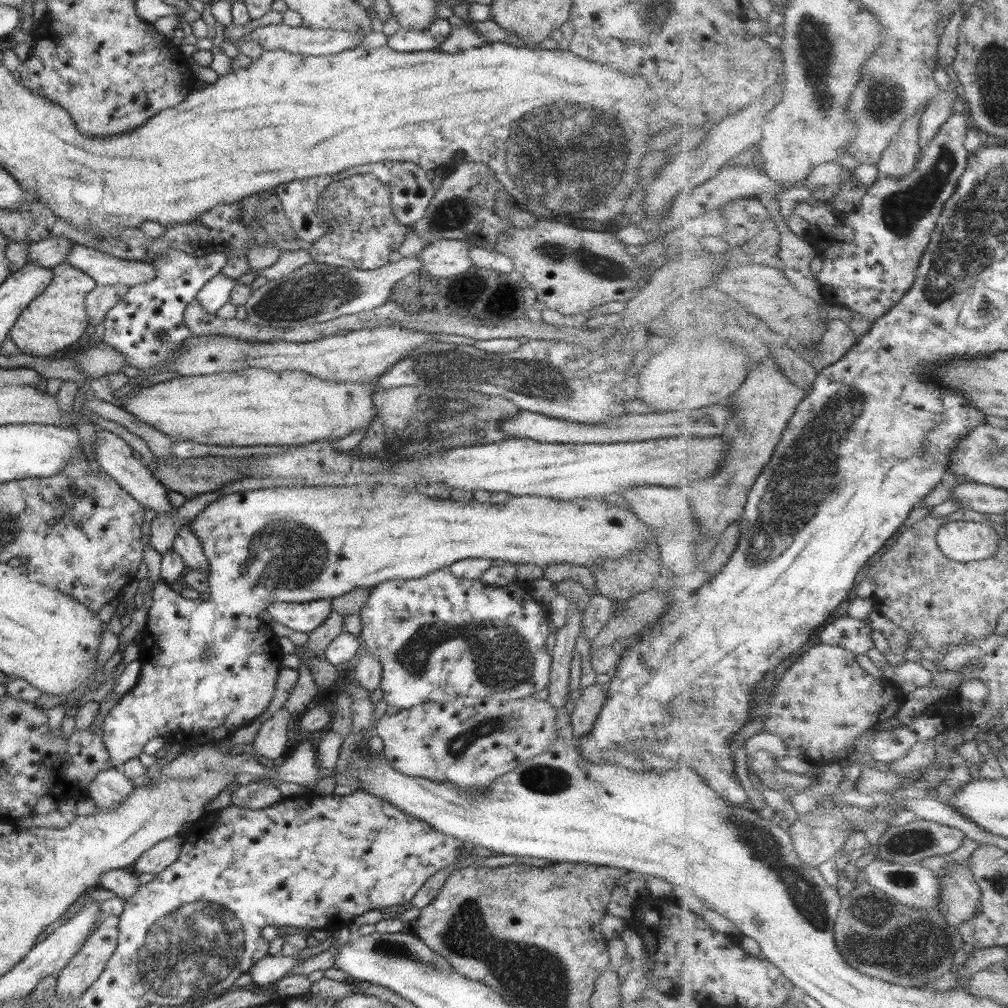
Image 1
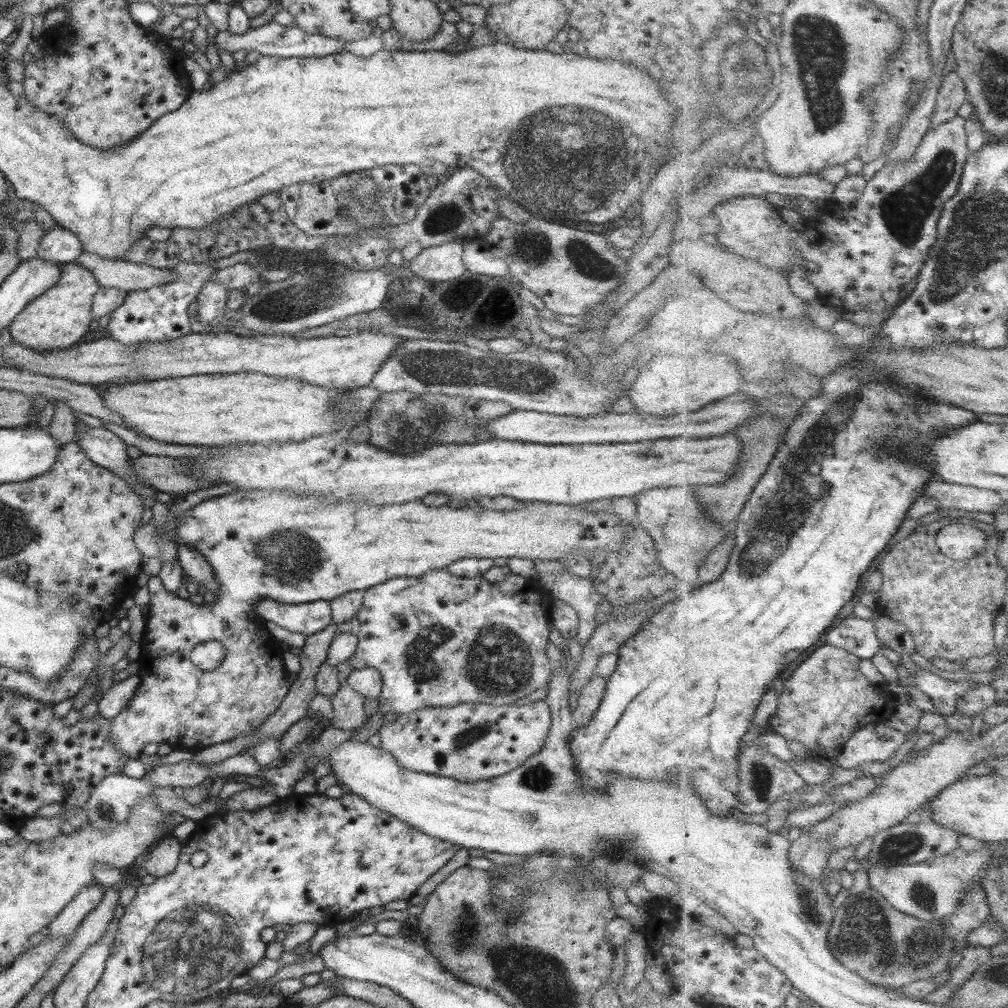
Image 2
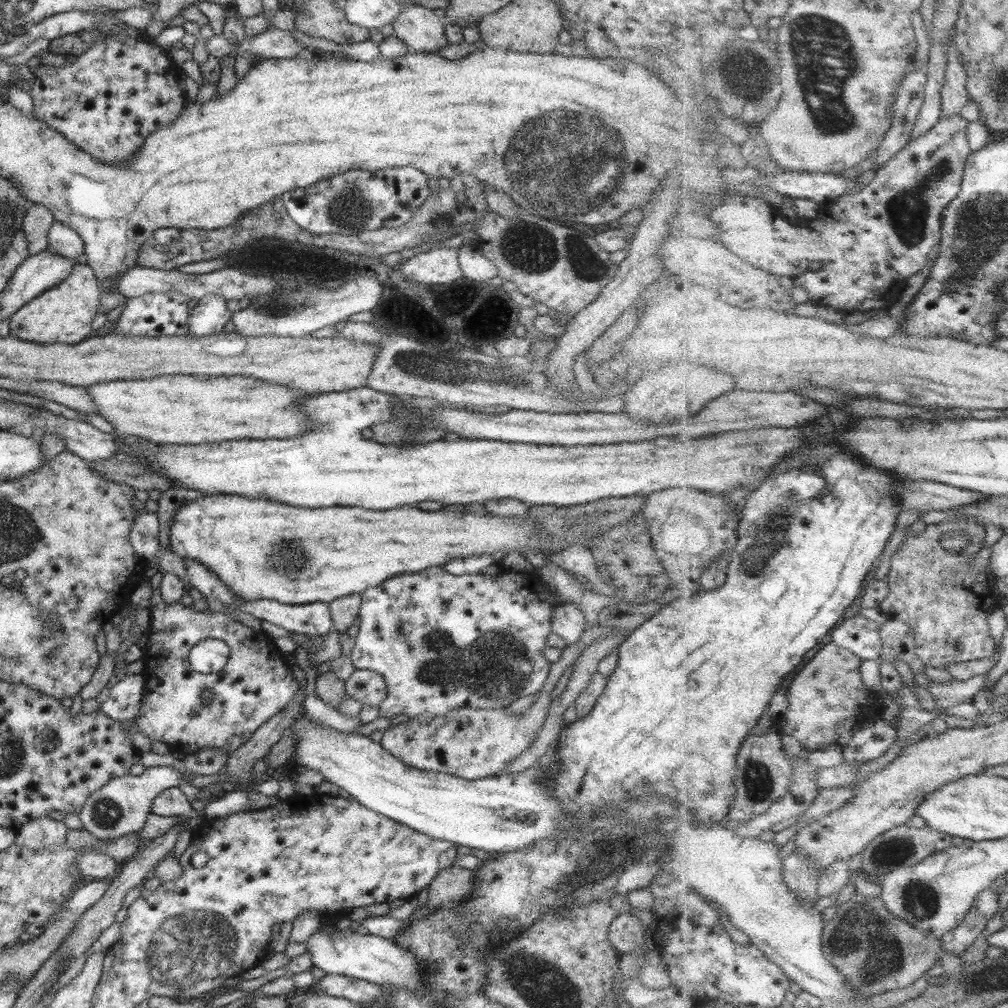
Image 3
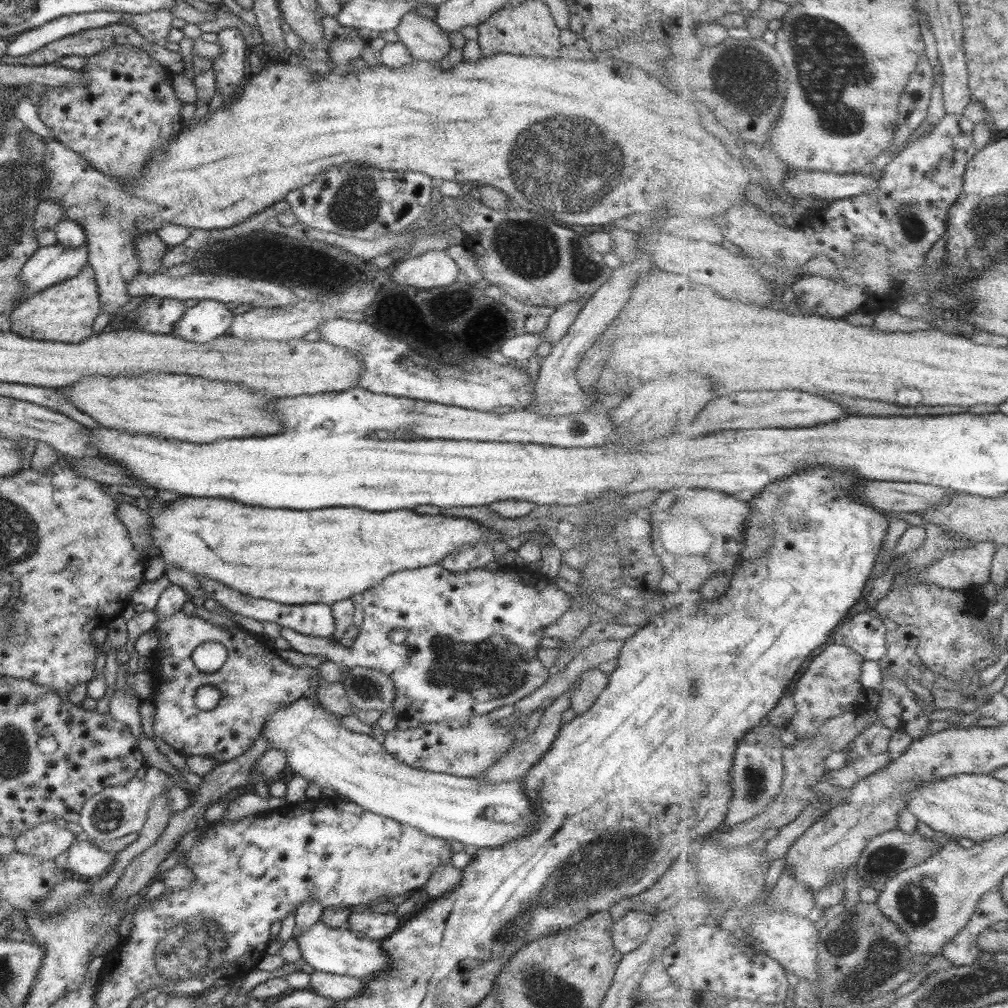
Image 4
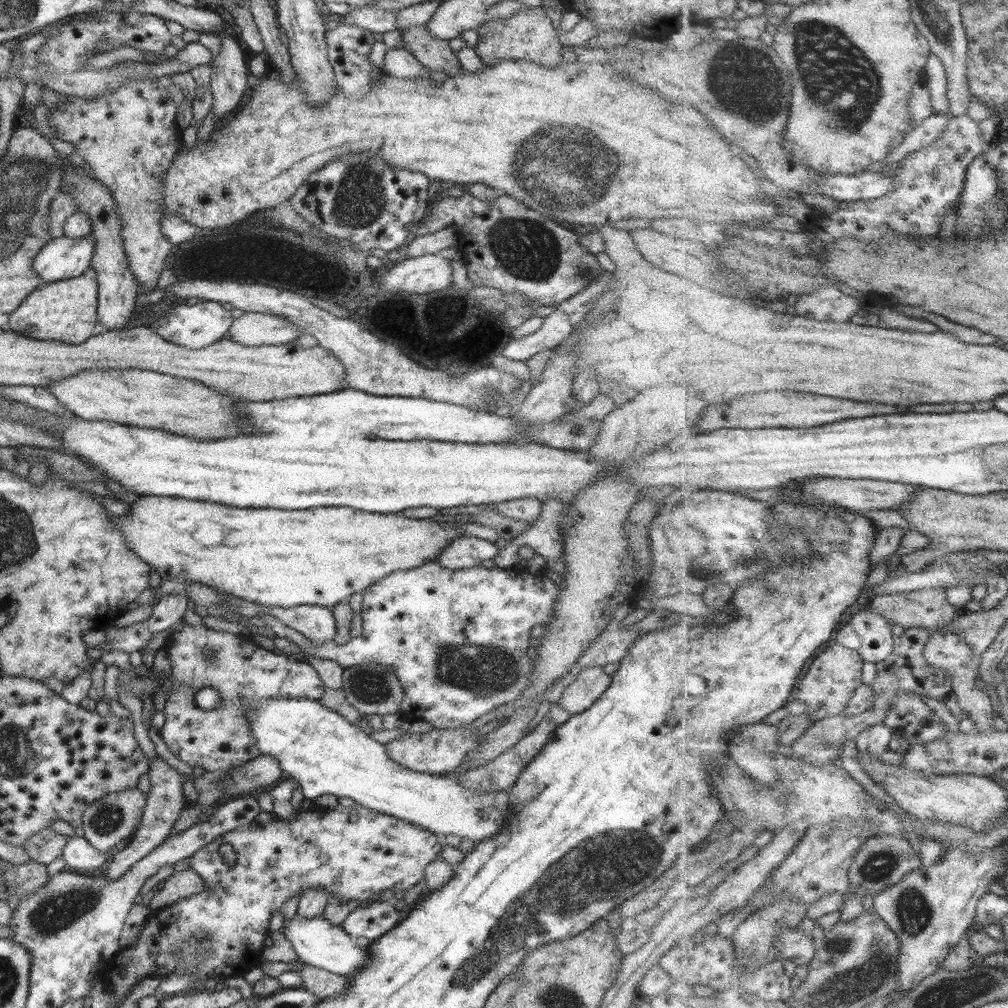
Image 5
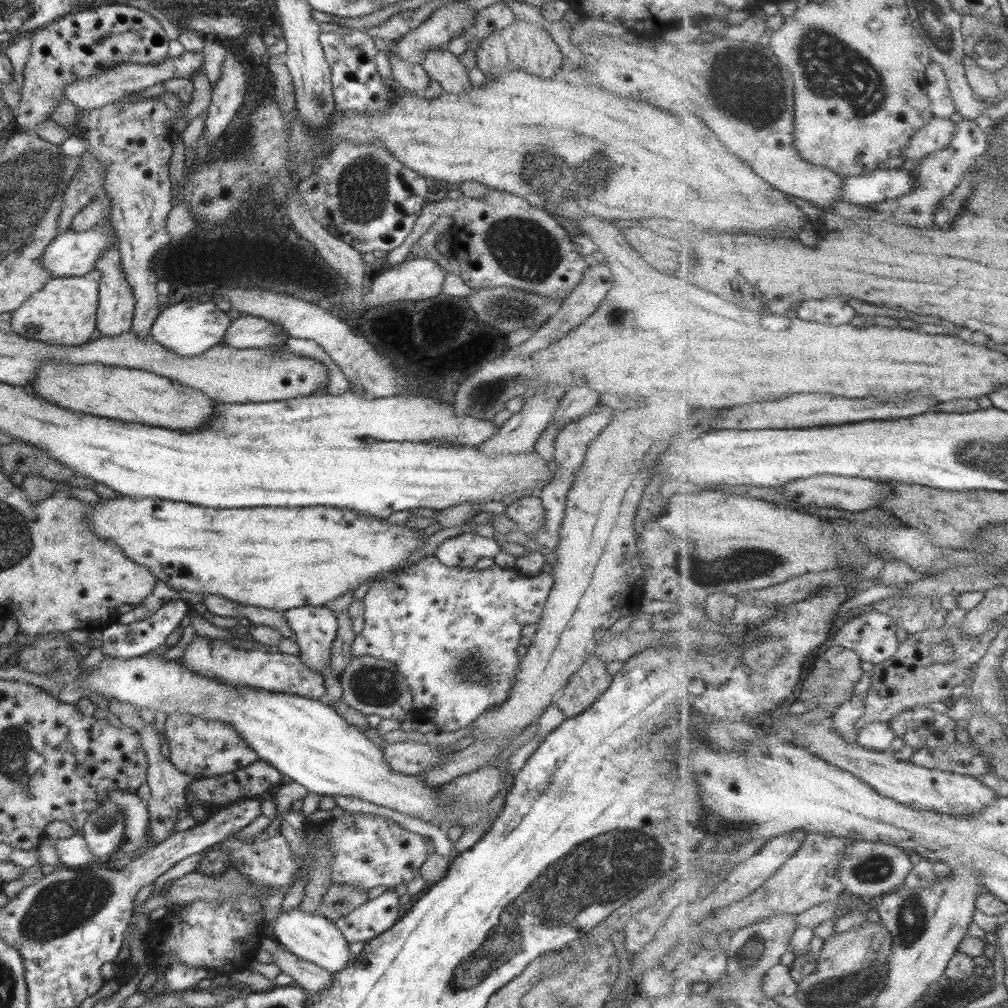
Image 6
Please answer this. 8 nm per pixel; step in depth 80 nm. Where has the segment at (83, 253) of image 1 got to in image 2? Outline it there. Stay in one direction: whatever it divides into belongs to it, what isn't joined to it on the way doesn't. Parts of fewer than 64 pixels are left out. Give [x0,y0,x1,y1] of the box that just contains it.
[75,250,173,293]

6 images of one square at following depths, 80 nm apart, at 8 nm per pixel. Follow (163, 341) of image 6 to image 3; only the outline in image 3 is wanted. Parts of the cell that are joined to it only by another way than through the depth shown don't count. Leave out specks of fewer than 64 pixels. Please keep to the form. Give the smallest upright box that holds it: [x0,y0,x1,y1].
[186,294,232,336]

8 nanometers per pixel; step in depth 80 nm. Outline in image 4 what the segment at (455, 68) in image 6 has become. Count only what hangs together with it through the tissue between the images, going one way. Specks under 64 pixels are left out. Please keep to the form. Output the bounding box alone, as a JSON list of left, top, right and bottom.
[394,12,451,63]

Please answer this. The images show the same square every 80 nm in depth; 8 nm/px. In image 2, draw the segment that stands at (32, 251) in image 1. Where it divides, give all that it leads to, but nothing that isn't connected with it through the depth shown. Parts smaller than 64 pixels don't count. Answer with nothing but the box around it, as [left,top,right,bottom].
[35,225,81,265]

